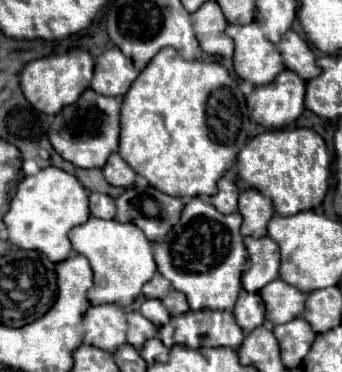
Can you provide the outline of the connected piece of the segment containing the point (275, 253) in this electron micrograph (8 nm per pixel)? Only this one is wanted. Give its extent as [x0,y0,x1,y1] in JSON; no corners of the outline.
[242,236,280,292]

